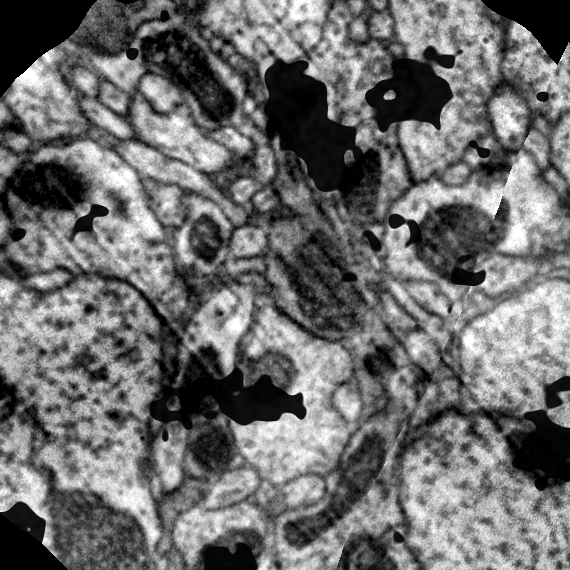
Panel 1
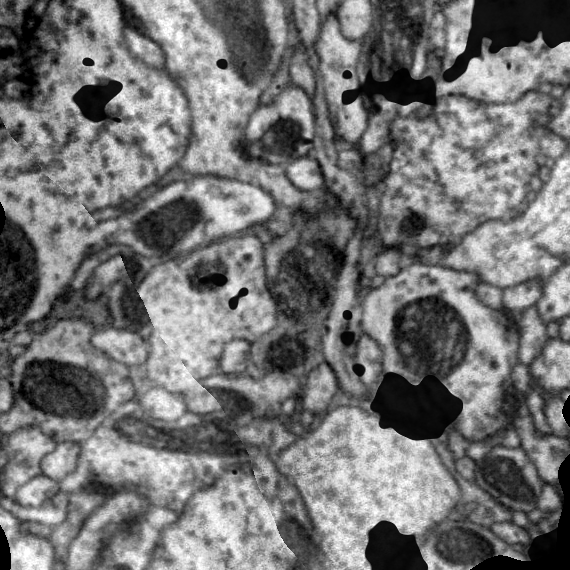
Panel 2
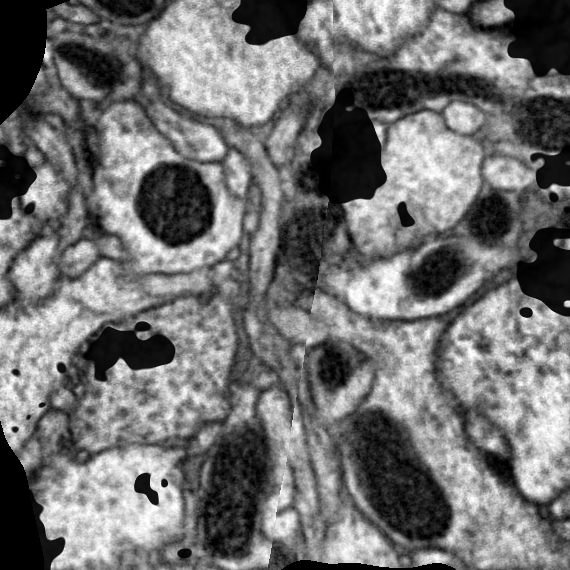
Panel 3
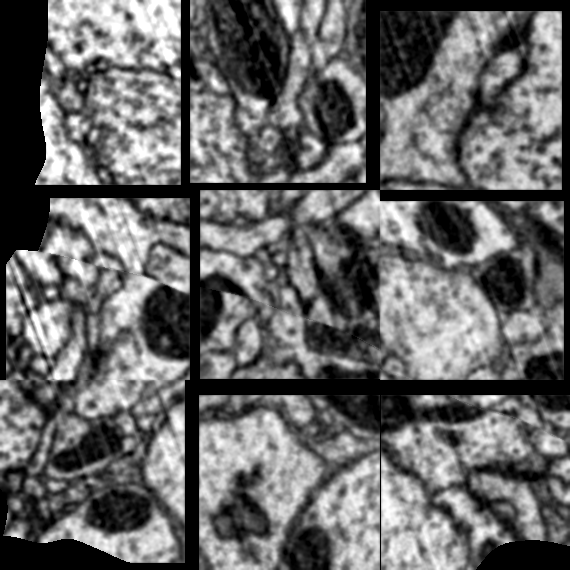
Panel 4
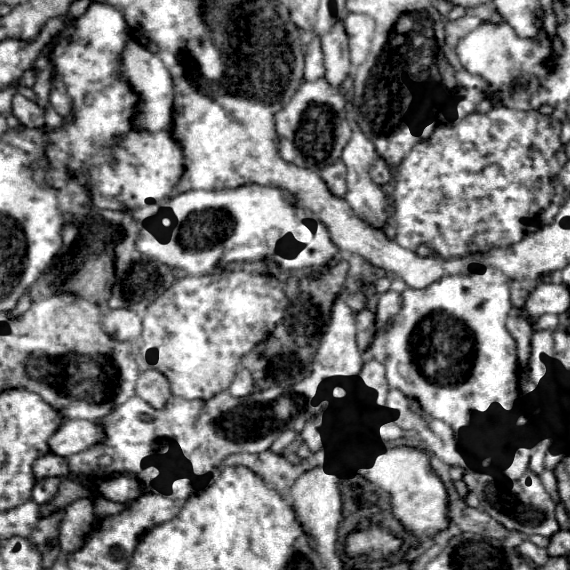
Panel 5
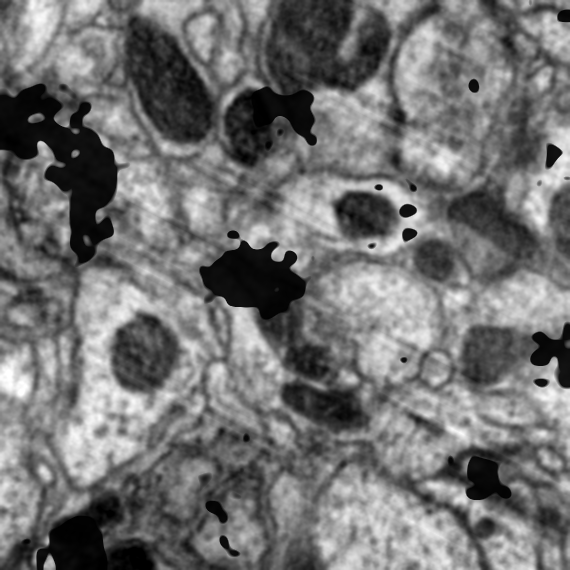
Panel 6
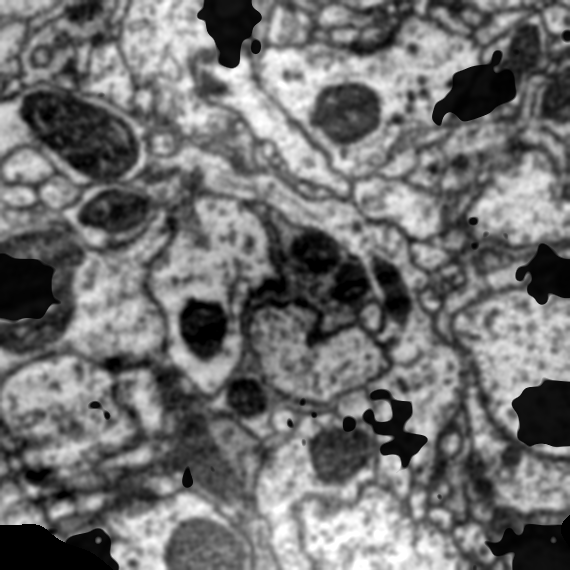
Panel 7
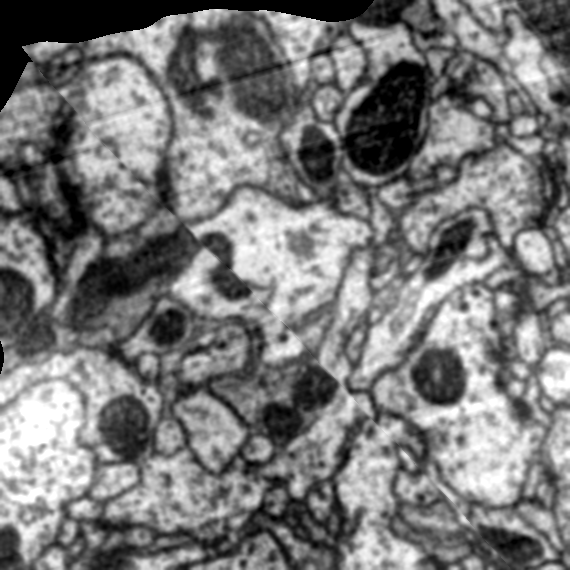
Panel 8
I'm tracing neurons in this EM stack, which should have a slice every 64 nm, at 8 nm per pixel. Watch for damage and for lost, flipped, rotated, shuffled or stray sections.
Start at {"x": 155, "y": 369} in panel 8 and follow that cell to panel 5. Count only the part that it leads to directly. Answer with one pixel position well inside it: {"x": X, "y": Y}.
{"x": 123, "y": 325}

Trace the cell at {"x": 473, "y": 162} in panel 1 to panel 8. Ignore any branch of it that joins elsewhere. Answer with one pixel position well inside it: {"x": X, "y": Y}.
{"x": 568, "y": 327}

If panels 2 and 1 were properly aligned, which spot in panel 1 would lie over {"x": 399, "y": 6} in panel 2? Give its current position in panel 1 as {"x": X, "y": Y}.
{"x": 179, "y": 57}

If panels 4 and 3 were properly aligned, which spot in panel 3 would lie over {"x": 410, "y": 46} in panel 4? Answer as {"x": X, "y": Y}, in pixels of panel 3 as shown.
{"x": 396, "y": 457}

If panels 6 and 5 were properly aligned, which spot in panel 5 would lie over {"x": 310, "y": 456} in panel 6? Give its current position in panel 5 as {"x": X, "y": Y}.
{"x": 286, "y": 464}

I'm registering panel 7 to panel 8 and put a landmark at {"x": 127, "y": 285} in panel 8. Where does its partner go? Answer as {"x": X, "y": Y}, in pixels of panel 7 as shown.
{"x": 199, "y": 430}

